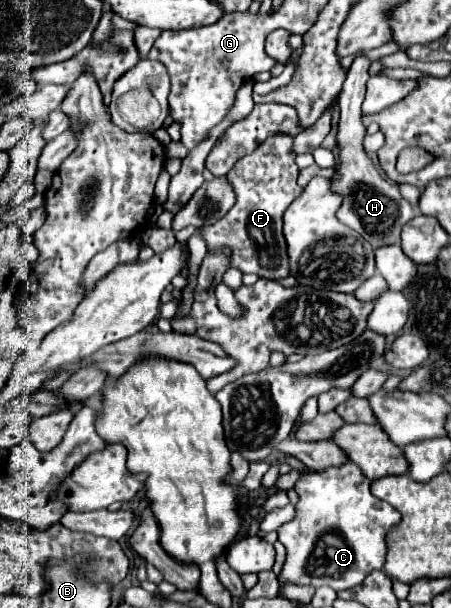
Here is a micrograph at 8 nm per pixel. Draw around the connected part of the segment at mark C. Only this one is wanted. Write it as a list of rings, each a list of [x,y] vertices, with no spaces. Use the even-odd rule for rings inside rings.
[[[347,461],[339,467],[307,473],[295,483],[299,503],[293,521],[277,529],[279,541],[287,549],[279,583],[331,587],[335,591],[353,589],[365,575],[383,569],[387,555],[387,535],[401,523],[401,513],[369,491],[371,481],[363,471]]]

